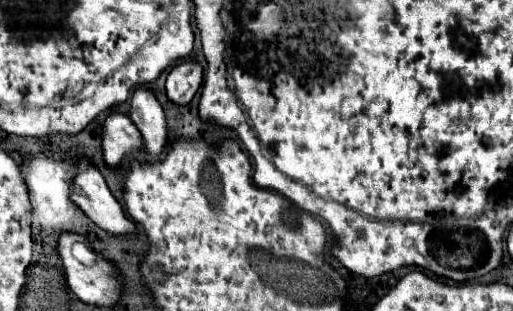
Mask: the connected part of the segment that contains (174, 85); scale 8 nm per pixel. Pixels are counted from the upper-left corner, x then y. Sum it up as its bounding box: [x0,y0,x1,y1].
[165,62,203,106]

